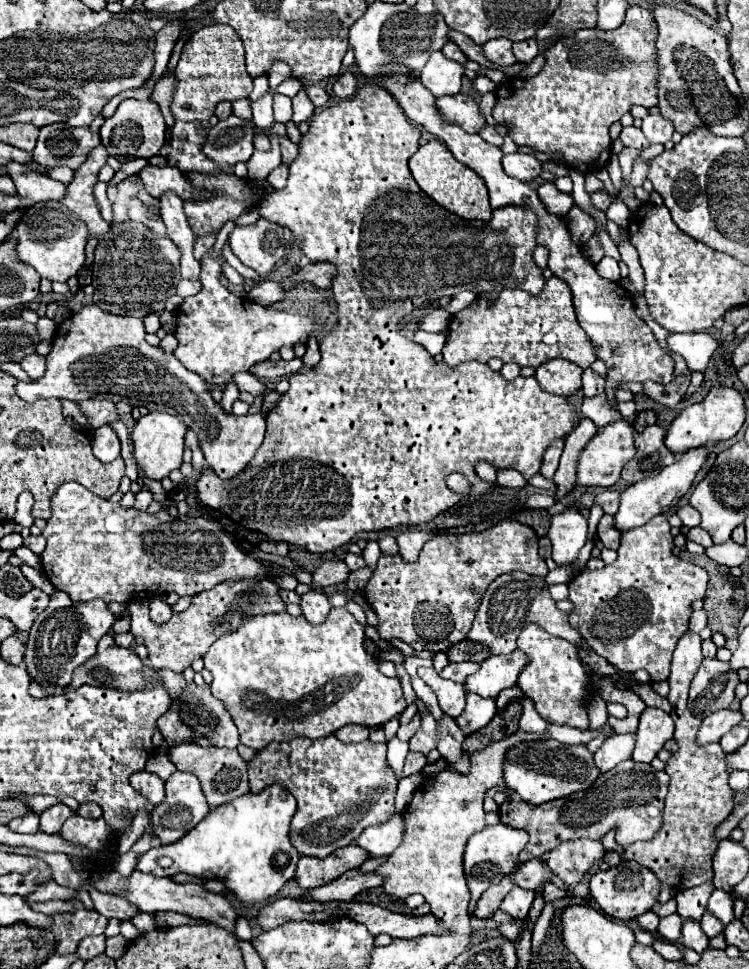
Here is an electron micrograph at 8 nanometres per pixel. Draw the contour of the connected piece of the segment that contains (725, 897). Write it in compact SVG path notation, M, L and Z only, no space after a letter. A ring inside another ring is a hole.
M715 890L709 898L707 910L713 912L713 916L719 918L727 926L733 920L733 898L731 898L731 894L723 892L723 890Z

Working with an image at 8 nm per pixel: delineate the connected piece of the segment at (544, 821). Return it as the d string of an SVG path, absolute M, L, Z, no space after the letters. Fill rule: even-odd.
M625 760L617 768L601 774L601 778L585 792L571 794L567 798L551 800L545 804L527 804L519 794L511 792L503 806L499 808L501 822L511 828L523 828L529 832L529 844L519 854L519 862L515 869L503 877L497 886L491 886L483 892L479 898L473 916L475 918L489 918L493 916L505 894L514 887L513 876L515 870L520 868L527 860L533 860L535 856L541 856L541 852L551 852L561 842L573 840L573 838L593 838L601 840L609 830L615 830L617 844L623 848L637 842L637 840L651 840L655 832L661 828L663 820L663 800L667 796L669 788L669 776L665 772L657 772L651 764L641 764L635 760Z

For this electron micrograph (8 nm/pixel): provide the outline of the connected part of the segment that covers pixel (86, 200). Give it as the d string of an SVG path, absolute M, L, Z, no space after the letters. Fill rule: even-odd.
M99 144L99 148L95 148L95 152L87 156L85 164L81 164L81 168L75 170L75 180L67 184L67 196L63 198L63 204L71 212L75 212L87 224L89 232L95 236L103 236L109 230L109 224L101 218L99 208L95 204L95 196L93 196L97 172L105 166L107 158L109 154L105 146Z

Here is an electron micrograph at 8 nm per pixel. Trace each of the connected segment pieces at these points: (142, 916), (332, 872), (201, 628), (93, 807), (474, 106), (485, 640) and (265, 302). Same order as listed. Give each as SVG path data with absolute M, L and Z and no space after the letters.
M139 912L131 922L137 926L137 930L139 930L141 934L145 934L145 932L157 928L157 924L155 924L155 916L153 916L153 914L145 914L145 912Z
M349 844L347 848L339 848L339 852L333 852L331 856L319 860L319 858L307 858L303 856L297 866L297 884L301 888L317 888L323 884L333 882L343 872L359 868L367 860L367 852L363 848L357 848L357 844Z
M231 580L195 594L191 606L185 612L173 614L163 626L151 622L149 600L129 602L127 612L131 618L133 636L145 638L145 646L149 648L147 664L153 668L171 668L173 672L183 672L195 658L201 658L219 636L237 630L243 616L285 612L285 602L281 600L279 586L273 580Z
M81 802L79 808L77 808L77 814L79 816L85 816L85 818L101 818L101 808L97 804L91 804L91 802Z
M467 94L443 96L437 100L439 114L445 122L459 124L469 134L479 134L485 128L483 114L479 112L479 104Z
M505 572L503 576L495 578L487 592L481 598L481 606L477 610L477 618L473 620L473 628L469 632L469 640L485 644L491 648L491 654L513 652L517 648L517 636L527 624L539 624L545 632L563 638L571 644L579 644L585 650L591 650L585 640L571 628L567 614L557 610L555 600L549 594L549 586L543 578L531 576L527 572Z
M263 280L249 292L249 298L261 306L273 306L275 302L281 302L285 298L285 293L279 283Z

